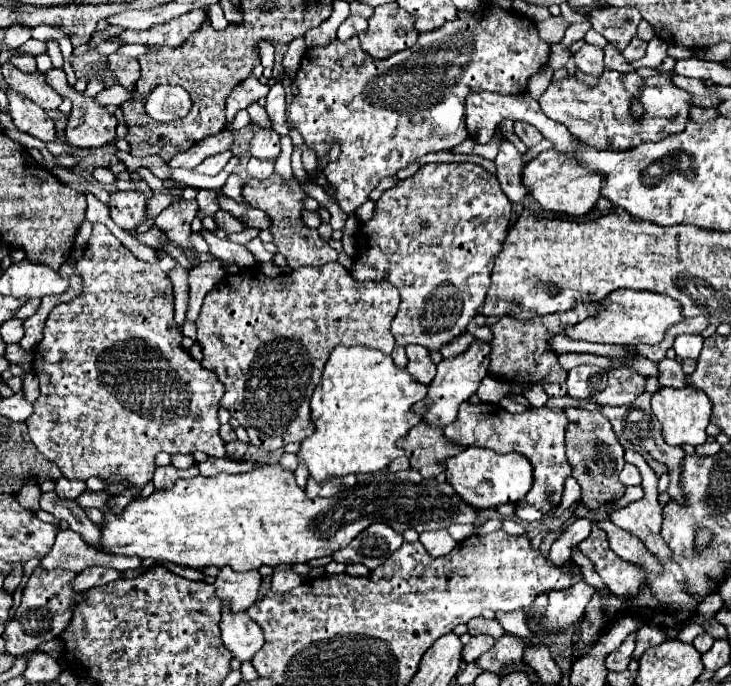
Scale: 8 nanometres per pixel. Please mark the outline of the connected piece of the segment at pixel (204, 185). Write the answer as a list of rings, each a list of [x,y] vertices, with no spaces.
[[[175,169],[169,179],[175,183],[175,185],[181,185],[181,187],[193,187],[193,189],[213,189],[213,191],[219,191],[227,177],[223,175],[223,171],[215,177],[207,177],[207,175],[201,175],[201,173],[195,173],[195,171],[189,171],[189,169]]]

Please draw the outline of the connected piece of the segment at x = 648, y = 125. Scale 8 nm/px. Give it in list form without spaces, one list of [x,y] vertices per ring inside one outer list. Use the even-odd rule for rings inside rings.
[[[605,69],[597,85],[585,85],[577,77],[553,81],[549,89],[541,95],[539,105],[549,119],[563,123],[571,131],[571,135],[575,135],[583,143],[593,145],[595,149],[627,151],[645,141],[659,141],[671,133],[679,133],[689,121],[687,91],[675,87],[669,77],[655,75],[643,79],[635,71],[625,75]],[[633,99],[641,99],[645,107],[645,117],[641,121],[633,119],[629,113],[629,105]]]

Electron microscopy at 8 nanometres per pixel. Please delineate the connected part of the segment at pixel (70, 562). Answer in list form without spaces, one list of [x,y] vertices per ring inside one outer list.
[[[59,529],[55,545],[51,547],[51,551],[55,549],[55,553],[59,553],[59,559],[63,555],[63,565],[59,563],[57,567],[61,569],[69,569],[75,573],[81,573],[87,567],[93,565],[103,565],[103,567],[111,567],[111,569],[119,569],[119,571],[129,571],[129,569],[139,569],[141,567],[141,559],[137,557],[123,557],[123,555],[111,555],[111,553],[103,553],[99,549],[89,547],[75,531],[67,529]]]

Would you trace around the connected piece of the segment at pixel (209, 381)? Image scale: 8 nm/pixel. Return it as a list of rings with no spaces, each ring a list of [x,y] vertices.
[[[101,223],[93,225],[93,233],[91,239],[81,255],[81,259],[75,263],[77,273],[83,277],[85,281],[85,289],[81,295],[77,295],[75,299],[71,299],[69,303],[61,303],[57,305],[45,323],[45,331],[43,331],[43,339],[39,341],[39,345],[33,349],[33,367],[37,377],[41,379],[41,397],[35,401],[35,409],[31,413],[31,417],[27,419],[27,427],[29,427],[29,435],[31,441],[35,443],[35,447],[49,459],[53,461],[67,479],[79,479],[79,481],[87,481],[89,477],[99,477],[107,483],[121,483],[127,479],[129,487],[139,487],[143,489],[151,479],[153,479],[153,471],[155,471],[155,455],[165,451],[169,455],[173,453],[193,453],[193,451],[203,451],[209,457],[227,457],[225,451],[225,443],[219,437],[219,401],[225,393],[225,385],[219,383],[217,375],[203,369],[191,355],[189,351],[181,349],[181,331],[177,329],[177,323],[173,319],[173,287],[171,281],[167,277],[167,271],[175,267],[175,259],[167,253],[157,253],[157,263],[145,263],[139,261],[127,247],[121,245],[121,241]]]

